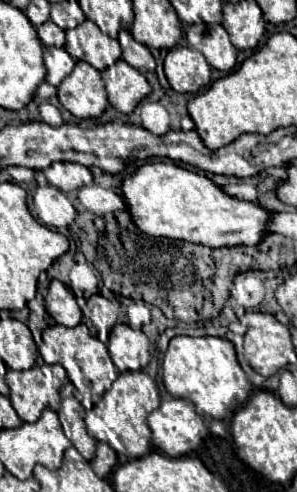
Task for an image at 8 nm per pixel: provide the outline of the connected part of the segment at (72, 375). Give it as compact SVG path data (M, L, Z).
M60 324L46 328L42 332L42 342L38 345L38 351L46 364L64 366L69 380L81 393L81 404L86 411L93 408L94 403L100 400L100 396L118 378L118 370L112 364L112 358L106 346L96 336L92 336L84 324L78 324L76 328L66 328Z

